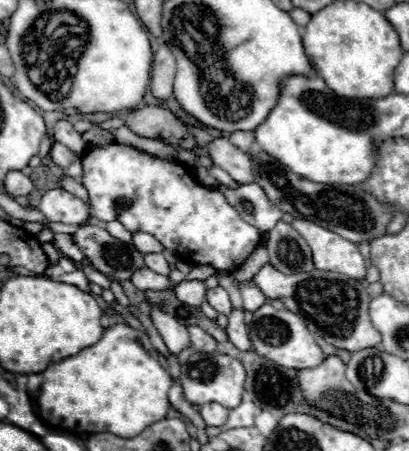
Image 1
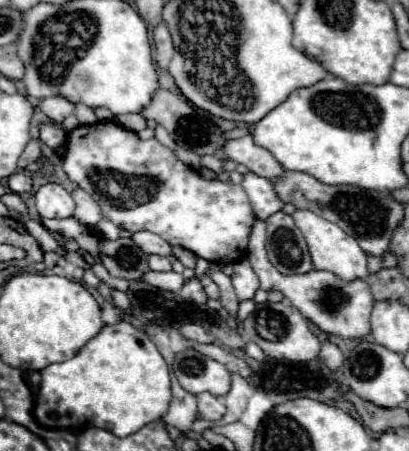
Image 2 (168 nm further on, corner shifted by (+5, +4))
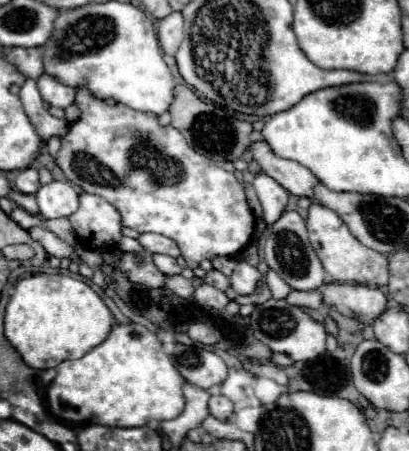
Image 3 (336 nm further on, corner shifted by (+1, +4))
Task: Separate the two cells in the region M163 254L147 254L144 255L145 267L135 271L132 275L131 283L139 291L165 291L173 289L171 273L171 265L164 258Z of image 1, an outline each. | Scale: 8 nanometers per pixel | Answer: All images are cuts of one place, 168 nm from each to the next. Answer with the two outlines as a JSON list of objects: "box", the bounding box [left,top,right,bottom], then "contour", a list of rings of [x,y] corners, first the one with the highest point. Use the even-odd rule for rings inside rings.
[{"box":[144,254,171,275],"contour":[[[147,254],[144,255],[145,267],[149,267],[152,271],[159,273],[159,275],[167,275],[171,273],[171,265],[164,258],[163,254]]]},{"box":[131,267,173,291],"contour":[[[142,267],[135,274],[132,275],[131,283],[133,283],[136,289],[139,291],[165,291],[168,289],[173,289],[172,280],[170,276],[159,275],[149,267]]]}]

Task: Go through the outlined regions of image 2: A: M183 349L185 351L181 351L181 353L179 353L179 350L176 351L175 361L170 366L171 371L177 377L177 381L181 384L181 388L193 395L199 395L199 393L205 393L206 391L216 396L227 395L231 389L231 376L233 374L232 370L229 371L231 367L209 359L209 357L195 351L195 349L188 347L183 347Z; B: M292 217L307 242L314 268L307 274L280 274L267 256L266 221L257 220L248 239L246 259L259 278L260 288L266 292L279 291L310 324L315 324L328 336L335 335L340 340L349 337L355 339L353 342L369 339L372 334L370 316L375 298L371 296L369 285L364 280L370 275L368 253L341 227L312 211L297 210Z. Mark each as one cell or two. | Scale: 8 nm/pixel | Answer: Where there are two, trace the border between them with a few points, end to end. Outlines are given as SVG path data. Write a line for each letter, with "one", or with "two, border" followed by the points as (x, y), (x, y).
A: one
B: two, border (314, 268), (330, 270), (346, 280), (353, 278), (361, 278), (363, 280)

